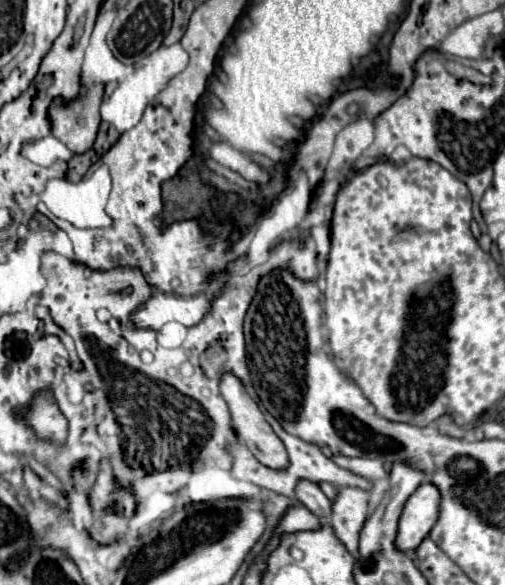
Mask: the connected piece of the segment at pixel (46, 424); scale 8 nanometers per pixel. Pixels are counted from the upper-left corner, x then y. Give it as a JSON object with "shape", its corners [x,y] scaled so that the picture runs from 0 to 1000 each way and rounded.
{"shape":[[[99,674],[95,677],[71,677],[51,715],[79,749],[99,749],[107,756],[127,756],[131,718],[115,704]]]}

